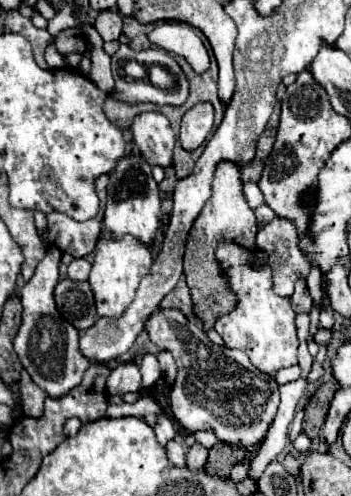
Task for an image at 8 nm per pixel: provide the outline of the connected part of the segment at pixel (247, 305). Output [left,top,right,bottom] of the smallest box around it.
[215,243,299,375]

